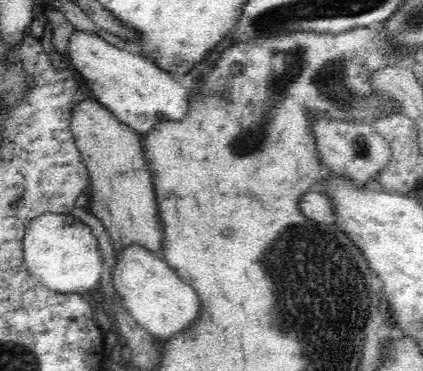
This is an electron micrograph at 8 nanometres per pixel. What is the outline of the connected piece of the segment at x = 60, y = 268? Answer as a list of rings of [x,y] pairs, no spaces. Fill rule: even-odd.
[[[40,214],[26,226],[23,244],[24,261],[41,284],[61,294],[83,293],[99,285],[101,250],[91,228],[69,214]]]

